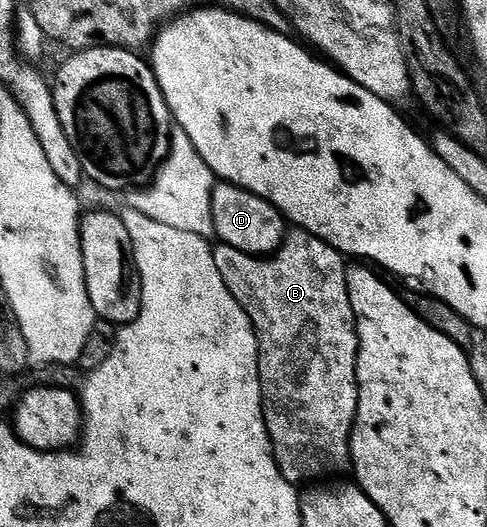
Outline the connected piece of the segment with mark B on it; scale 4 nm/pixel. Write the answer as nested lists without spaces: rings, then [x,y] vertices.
[[[303,228],[288,231],[279,248],[269,256],[250,256],[222,242],[216,243],[213,251],[217,271],[229,294],[237,298],[253,322],[259,339],[263,417],[281,474],[296,486],[320,478],[338,477],[351,468],[351,428],[355,424],[359,401],[356,376],[359,335],[349,301],[346,259],[323,239]]]

